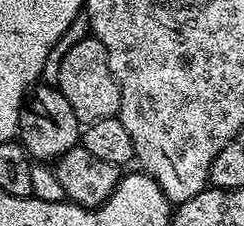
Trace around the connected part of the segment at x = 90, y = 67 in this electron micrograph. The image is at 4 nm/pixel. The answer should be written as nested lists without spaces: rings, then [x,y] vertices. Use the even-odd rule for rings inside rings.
[[[86,34],[83,40],[76,41],[63,54],[62,61],[58,64],[58,81],[56,81],[56,87],[59,92],[64,94],[64,98],[68,98],[68,103],[72,105],[72,114],[76,114],[79,125],[82,126],[91,124],[92,122],[100,122],[100,118],[117,116],[122,105],[122,85],[119,84],[108,66],[108,54],[104,50],[104,46],[93,34]]]

